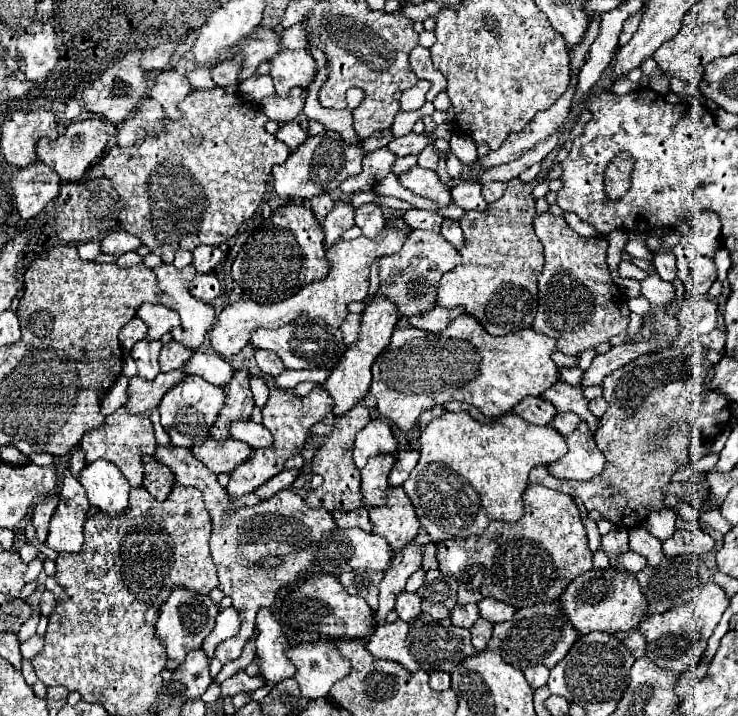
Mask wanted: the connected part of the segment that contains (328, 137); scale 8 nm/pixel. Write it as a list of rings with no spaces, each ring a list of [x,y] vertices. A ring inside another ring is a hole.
[[[321,132],[315,136],[307,136],[307,142],[303,142],[303,146],[295,148],[287,162],[273,166],[273,184],[275,184],[275,192],[283,198],[301,202],[301,200],[309,200],[321,192],[335,192],[341,182],[349,176],[361,174],[361,160],[363,160],[363,152],[361,146],[349,146],[341,140],[341,136],[337,132]]]

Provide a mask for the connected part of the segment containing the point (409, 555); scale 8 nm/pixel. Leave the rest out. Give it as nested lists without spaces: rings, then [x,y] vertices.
[[[415,542],[405,546],[401,552],[397,552],[391,560],[391,566],[387,568],[379,588],[379,608],[373,612],[373,624],[385,622],[385,616],[395,608],[395,596],[405,590],[407,578],[421,568],[423,548],[417,548]]]

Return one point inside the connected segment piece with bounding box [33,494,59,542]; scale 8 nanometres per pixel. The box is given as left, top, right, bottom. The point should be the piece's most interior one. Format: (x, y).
(44, 510)

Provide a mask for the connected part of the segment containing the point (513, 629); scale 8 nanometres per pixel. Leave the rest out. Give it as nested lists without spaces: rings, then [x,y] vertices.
[[[561,600],[555,602],[545,602],[539,606],[529,606],[521,608],[515,612],[515,616],[507,622],[499,622],[493,626],[493,638],[487,644],[487,648],[499,648],[505,660],[519,660],[525,658],[525,664],[543,664],[549,670],[559,664],[565,656],[567,650],[575,644],[579,638],[579,632],[567,622],[567,616],[563,614]]]

